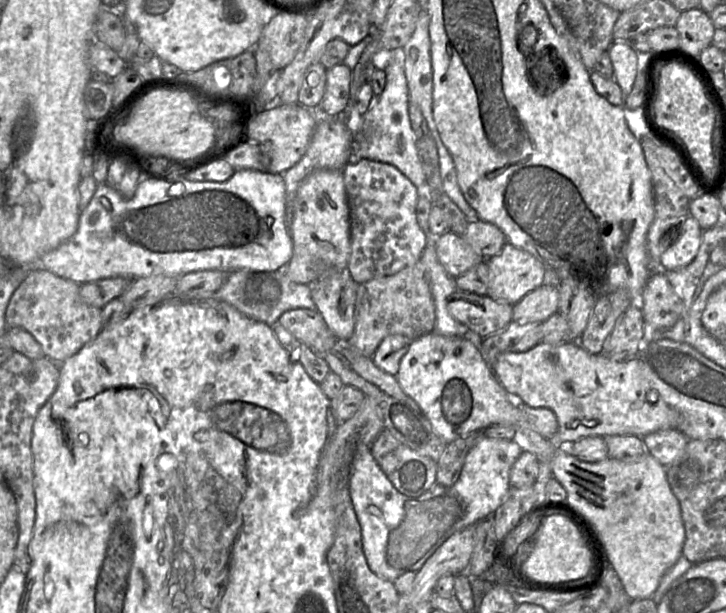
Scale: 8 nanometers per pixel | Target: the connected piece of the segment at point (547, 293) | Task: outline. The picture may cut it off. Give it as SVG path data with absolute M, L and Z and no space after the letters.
M541 285L512 305L513 322L542 323L558 313L559 287Z

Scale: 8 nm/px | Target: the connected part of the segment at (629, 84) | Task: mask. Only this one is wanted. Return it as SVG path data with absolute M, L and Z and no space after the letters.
M627 41L613 42L608 53L613 66L614 79L622 90L625 103L625 97L632 91L636 79L638 53Z

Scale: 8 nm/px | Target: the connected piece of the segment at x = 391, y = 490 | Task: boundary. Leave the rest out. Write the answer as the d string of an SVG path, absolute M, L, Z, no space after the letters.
M482 436L469 450L460 476L451 487L435 483L418 497L401 494L387 478L367 448L354 463L350 478L350 497L361 527L363 552L370 570L378 577L394 582L408 571L417 572L427 559L454 533L475 525L492 514L505 500L510 484L510 470L523 448L512 440Z

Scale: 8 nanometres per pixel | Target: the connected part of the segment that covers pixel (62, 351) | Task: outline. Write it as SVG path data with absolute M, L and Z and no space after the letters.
M40 264L34 265L9 300L5 315L7 326L28 331L41 345L46 358L63 363L103 328L102 309L82 300L80 285L53 274Z

